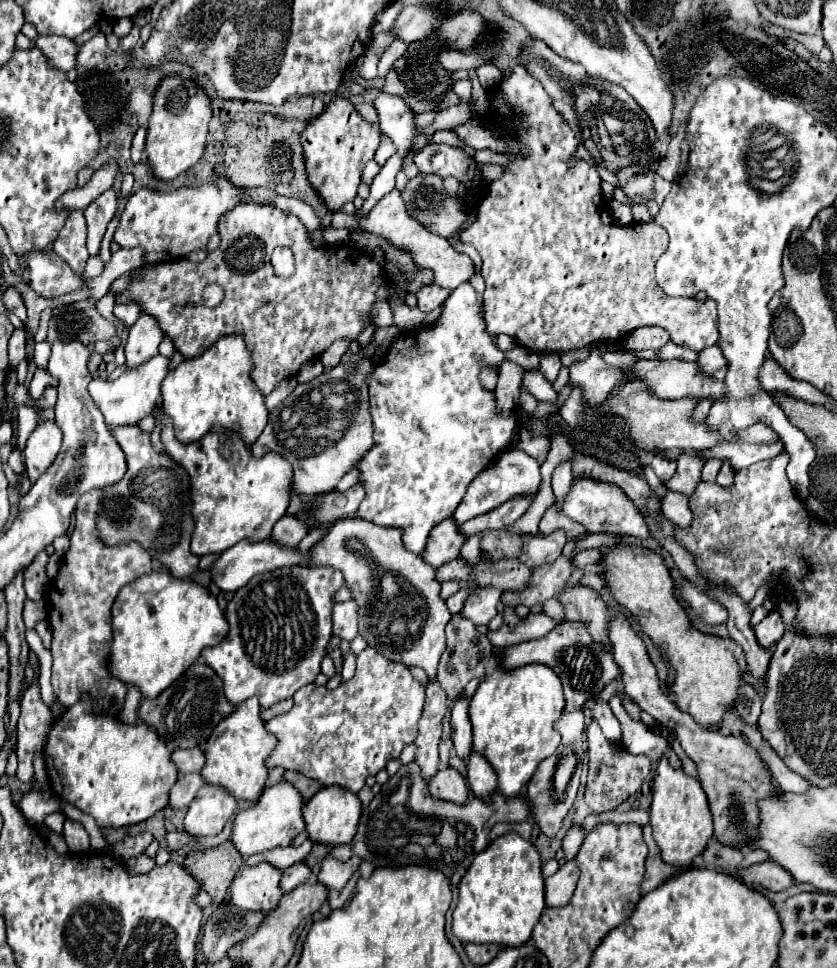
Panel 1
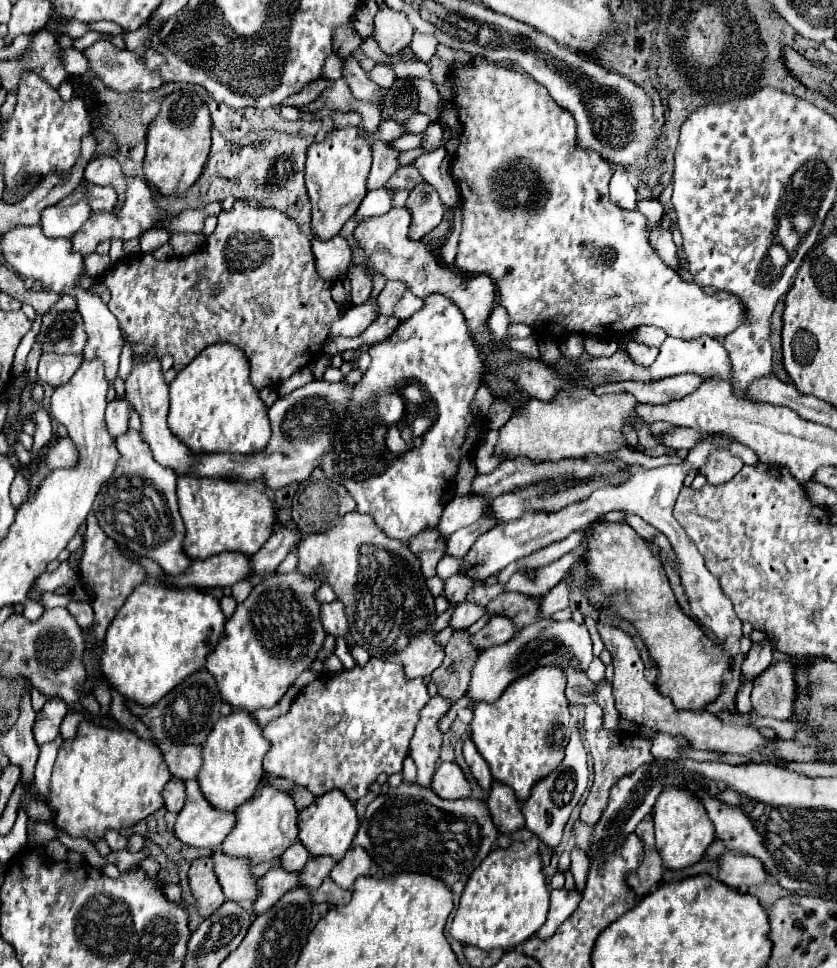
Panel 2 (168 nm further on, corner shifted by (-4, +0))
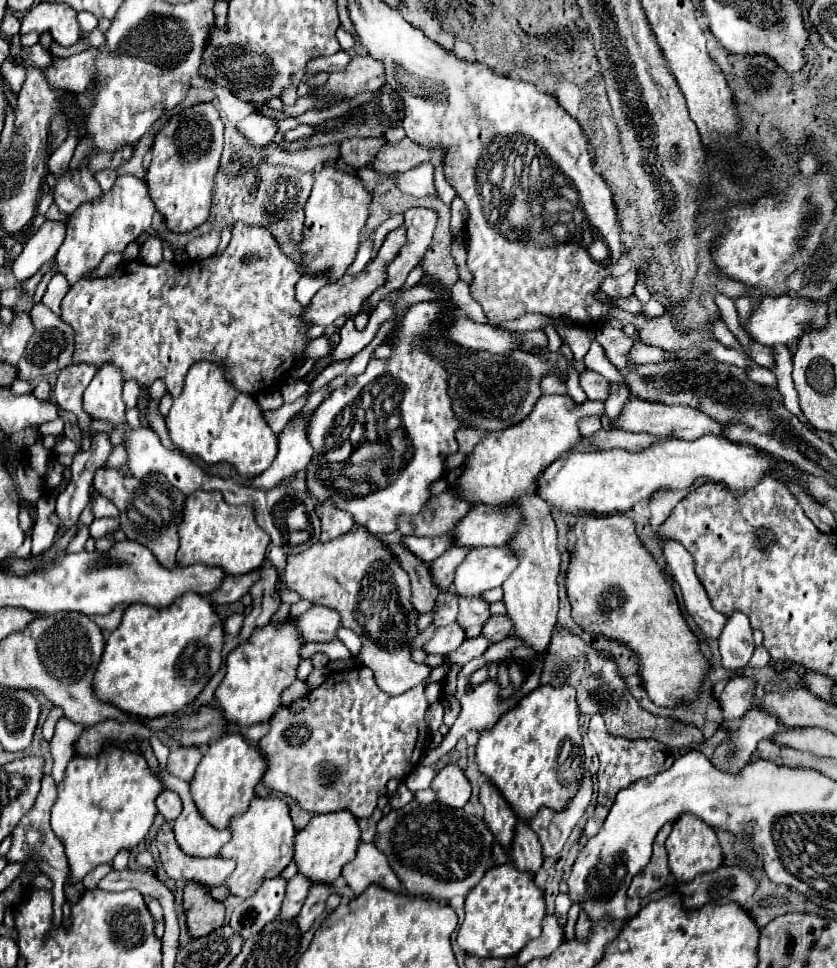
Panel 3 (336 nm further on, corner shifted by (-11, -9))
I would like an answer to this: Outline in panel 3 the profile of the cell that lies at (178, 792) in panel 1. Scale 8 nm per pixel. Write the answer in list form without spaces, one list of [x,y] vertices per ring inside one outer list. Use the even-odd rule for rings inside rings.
[[[163,789],[157,797],[157,809],[165,817],[165,821],[175,821],[181,813],[181,799],[175,791]]]

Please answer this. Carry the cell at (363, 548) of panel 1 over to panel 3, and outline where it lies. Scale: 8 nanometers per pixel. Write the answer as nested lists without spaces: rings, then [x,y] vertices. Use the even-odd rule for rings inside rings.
[[[357,527],[357,531],[349,531],[347,535],[341,535],[329,543],[315,543],[307,547],[305,551],[297,555],[287,555],[287,565],[285,571],[279,573],[277,581],[277,593],[279,587],[285,585],[287,589],[299,593],[303,599],[315,603],[315,605],[325,605],[341,615],[341,627],[351,629],[359,639],[361,639],[361,649],[357,653],[357,665],[365,665],[373,669],[377,685],[391,693],[399,695],[419,683],[429,675],[427,665],[417,665],[411,663],[411,639],[417,637],[417,617],[415,609],[411,607],[411,587],[409,587],[409,577],[397,563],[397,559],[391,555],[391,551],[385,547],[383,541],[375,539],[369,535],[365,527]]]

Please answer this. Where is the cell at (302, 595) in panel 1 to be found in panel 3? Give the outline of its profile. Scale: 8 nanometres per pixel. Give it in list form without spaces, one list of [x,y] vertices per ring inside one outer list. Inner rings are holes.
[[[289,619],[279,629],[273,625],[257,629],[249,643],[243,643],[233,653],[229,653],[227,675],[215,691],[215,701],[219,709],[223,709],[223,717],[227,717],[229,723],[237,725],[255,725],[269,721],[273,711],[281,705],[281,691],[297,679],[295,671],[301,661],[301,645],[303,639],[297,633],[295,621]]]

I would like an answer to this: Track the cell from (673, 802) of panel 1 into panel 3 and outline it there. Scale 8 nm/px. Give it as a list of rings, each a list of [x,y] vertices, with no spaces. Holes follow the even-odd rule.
[[[681,815],[675,825],[671,835],[667,837],[667,853],[669,853],[669,869],[671,875],[679,881],[679,883],[687,883],[693,881],[695,875],[699,873],[711,873],[715,869],[721,867],[723,863],[723,855],[721,855],[721,845],[717,841],[715,829],[711,829],[705,821],[701,821],[699,817],[687,817]]]

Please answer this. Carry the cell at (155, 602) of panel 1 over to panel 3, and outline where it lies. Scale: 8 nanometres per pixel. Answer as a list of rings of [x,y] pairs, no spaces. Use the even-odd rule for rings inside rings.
[[[183,593],[167,609],[153,609],[151,605],[135,603],[129,605],[123,613],[119,627],[107,637],[105,651],[101,655],[99,667],[93,677],[95,695],[103,703],[111,703],[123,713],[141,719],[167,717],[185,709],[195,701],[203,691],[207,681],[221,667],[221,649],[223,649],[223,623],[213,611],[211,603],[195,593]]]

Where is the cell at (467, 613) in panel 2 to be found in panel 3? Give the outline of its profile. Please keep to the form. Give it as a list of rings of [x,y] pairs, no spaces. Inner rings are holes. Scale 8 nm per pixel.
[[[457,623],[447,625],[447,627],[439,627],[437,633],[433,633],[433,637],[423,645],[423,651],[447,655],[447,653],[455,651],[463,643],[463,639],[465,639],[465,635]]]

